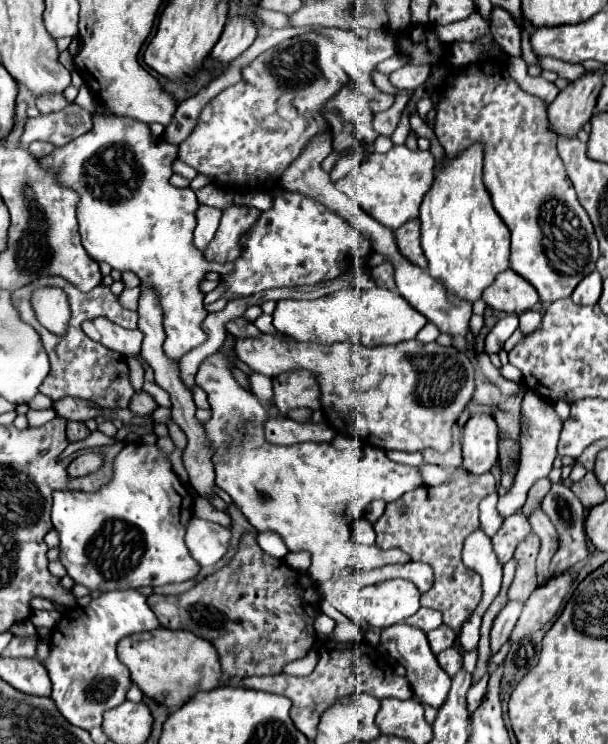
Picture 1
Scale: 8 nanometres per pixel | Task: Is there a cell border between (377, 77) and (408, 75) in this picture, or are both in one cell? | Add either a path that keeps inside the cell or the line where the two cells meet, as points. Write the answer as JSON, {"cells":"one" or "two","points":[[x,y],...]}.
{"cells":"two","points":[[389,75],[389,80],[391,81],[391,84],[395,88],[399,89]]}

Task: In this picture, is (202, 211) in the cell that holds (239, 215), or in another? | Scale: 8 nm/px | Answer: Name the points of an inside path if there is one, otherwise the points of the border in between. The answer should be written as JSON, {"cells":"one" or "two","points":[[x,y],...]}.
{"cells":"two","points":[[202,251],[206,248],[206,245],[209,244],[209,242],[215,237],[215,232],[217,231],[220,222],[220,217],[222,216],[222,210]]}

